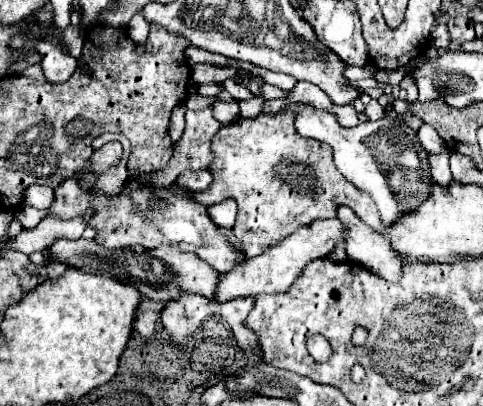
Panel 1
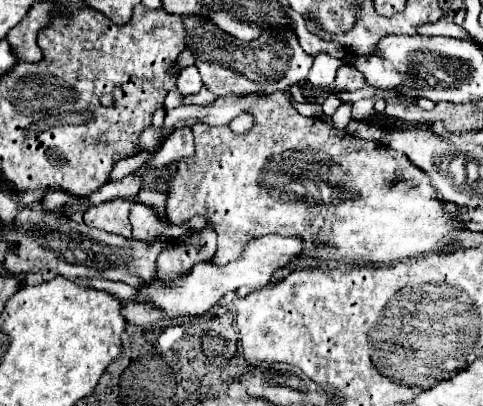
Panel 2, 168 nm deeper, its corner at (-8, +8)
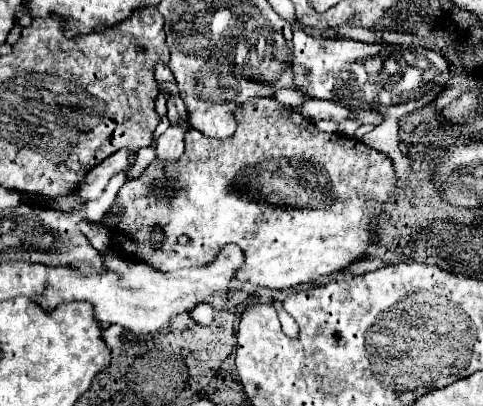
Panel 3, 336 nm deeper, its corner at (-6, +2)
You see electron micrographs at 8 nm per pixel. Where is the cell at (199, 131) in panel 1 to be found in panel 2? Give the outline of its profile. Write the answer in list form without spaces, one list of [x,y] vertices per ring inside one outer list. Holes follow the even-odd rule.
[[[110,200],[100,206],[90,206],[84,212],[84,224],[132,240],[132,226],[128,222],[128,212],[132,204],[132,200]]]

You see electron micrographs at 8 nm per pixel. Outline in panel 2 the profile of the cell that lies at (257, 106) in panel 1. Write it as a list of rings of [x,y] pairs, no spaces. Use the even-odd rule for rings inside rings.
[[[242,113],[237,116],[230,124],[231,130],[237,134],[244,134],[254,126],[254,119],[250,114]]]

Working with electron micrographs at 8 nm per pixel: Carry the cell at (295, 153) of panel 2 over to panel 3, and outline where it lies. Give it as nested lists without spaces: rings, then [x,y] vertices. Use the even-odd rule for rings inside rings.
[[[274,98],[246,102],[236,122],[238,128],[234,136],[228,138],[210,138],[192,128],[184,136],[186,150],[178,162],[166,166],[152,162],[144,174],[148,186],[140,178],[126,182],[118,194],[124,212],[120,224],[122,234],[112,238],[112,246],[132,262],[146,262],[156,270],[172,272],[186,266],[208,266],[222,246],[238,244],[244,250],[244,266],[238,270],[238,282],[234,282],[232,290],[246,292],[256,292],[258,286],[292,288],[314,284],[318,278],[342,272],[352,262],[364,258],[376,238],[374,226],[380,220],[384,204],[396,198],[392,160],[358,138],[318,130],[312,120]],[[146,190],[150,190],[154,202],[146,202]],[[154,222],[168,234],[164,246],[158,250],[150,246],[150,226],[154,226]],[[182,234],[190,236],[192,242],[182,246],[178,242]]]

